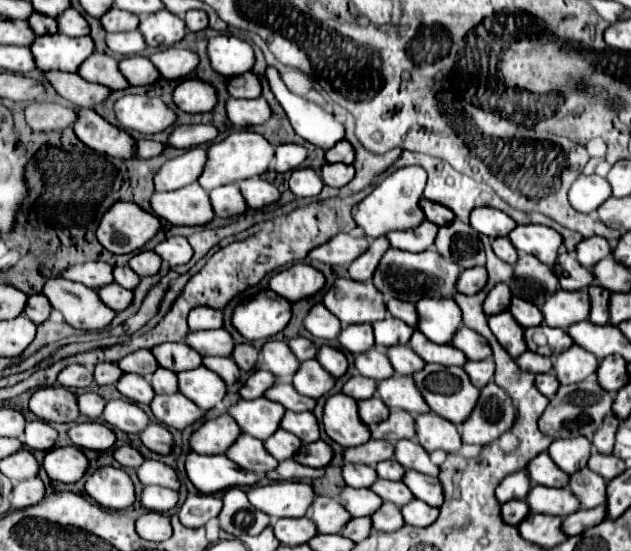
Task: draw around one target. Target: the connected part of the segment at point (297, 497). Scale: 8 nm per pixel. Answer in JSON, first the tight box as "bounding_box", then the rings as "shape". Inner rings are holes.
{"bounding_box":[247,481,315,517],"shape":[[[279,481],[247,491],[249,503],[271,517],[303,517],[315,499],[311,485],[299,481]]]}

